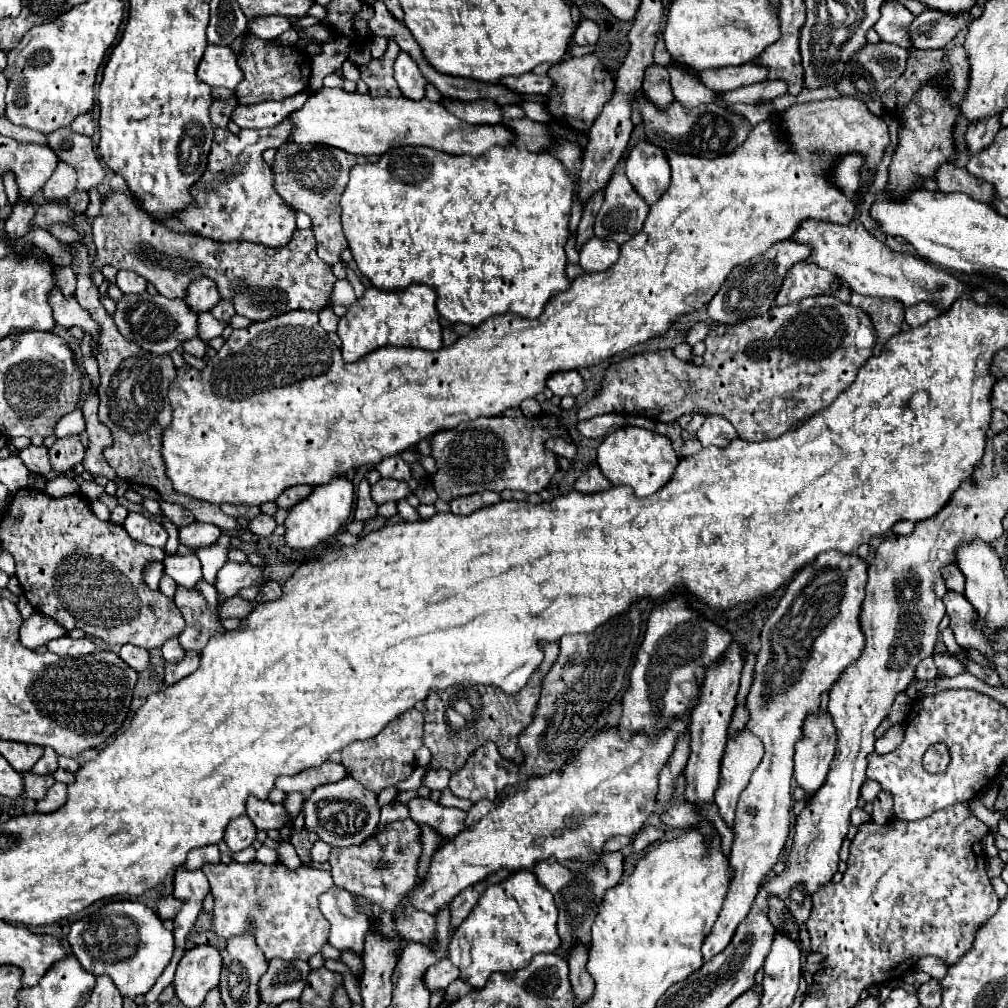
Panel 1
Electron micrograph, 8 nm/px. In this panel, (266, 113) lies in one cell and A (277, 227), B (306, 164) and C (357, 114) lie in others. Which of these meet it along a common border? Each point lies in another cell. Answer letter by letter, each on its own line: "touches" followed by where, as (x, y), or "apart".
A: touches (263, 127)
B: apart
C: touches (299, 107)

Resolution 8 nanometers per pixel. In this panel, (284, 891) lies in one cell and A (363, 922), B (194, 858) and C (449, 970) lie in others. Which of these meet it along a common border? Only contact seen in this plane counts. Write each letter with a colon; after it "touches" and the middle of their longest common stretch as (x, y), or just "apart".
A: touches (323, 914)
B: touches (210, 862)
C: apart

